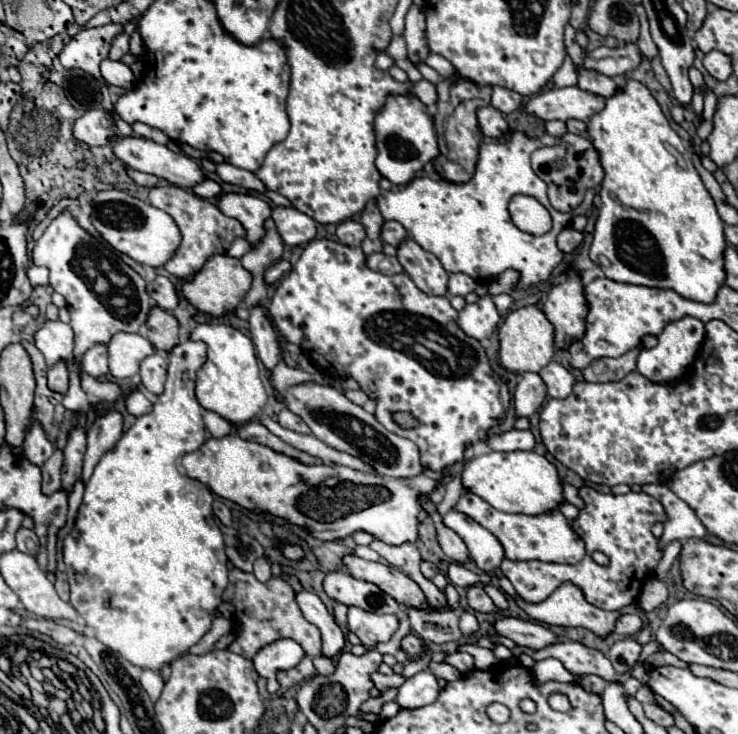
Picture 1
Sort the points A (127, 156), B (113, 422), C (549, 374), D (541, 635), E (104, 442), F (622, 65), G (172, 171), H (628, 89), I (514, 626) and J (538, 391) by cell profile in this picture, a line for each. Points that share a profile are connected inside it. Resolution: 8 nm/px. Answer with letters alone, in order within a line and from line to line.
A G
B E
C
D I
F
H
J

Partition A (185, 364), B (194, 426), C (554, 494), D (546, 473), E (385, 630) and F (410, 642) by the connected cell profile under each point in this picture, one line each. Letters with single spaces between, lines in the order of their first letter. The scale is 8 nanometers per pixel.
A B
C D
E
F

